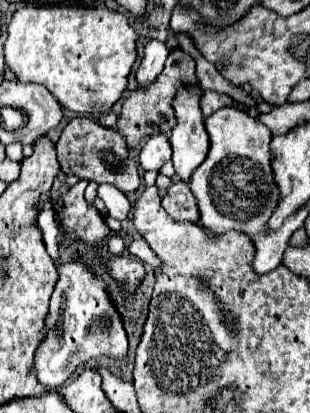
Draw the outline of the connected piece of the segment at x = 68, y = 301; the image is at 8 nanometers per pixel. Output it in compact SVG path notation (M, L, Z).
M74 256L70 262L58 264L58 282L52 292L50 312L46 318L46 334L38 344L34 356L34 370L38 382L48 388L62 386L72 372L92 358L126 358L128 336L122 316L110 298L108 284L102 282L82 258Z

